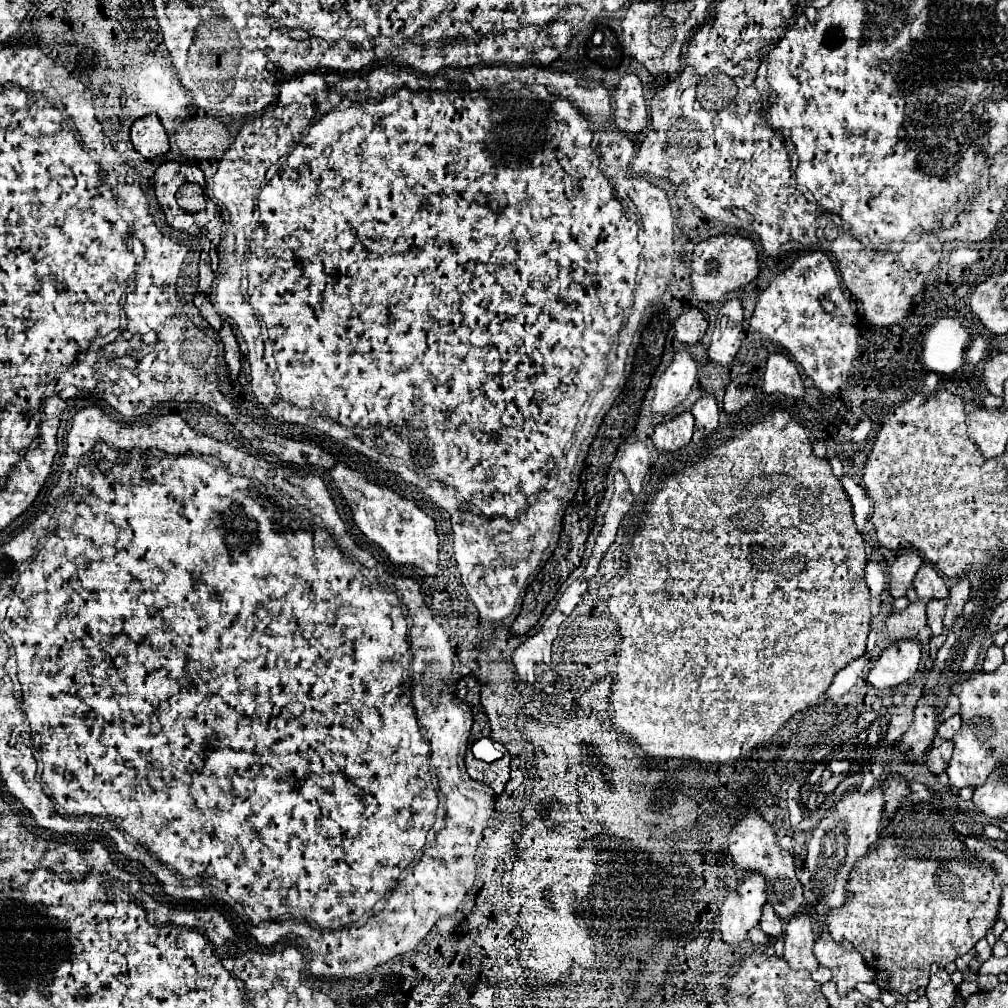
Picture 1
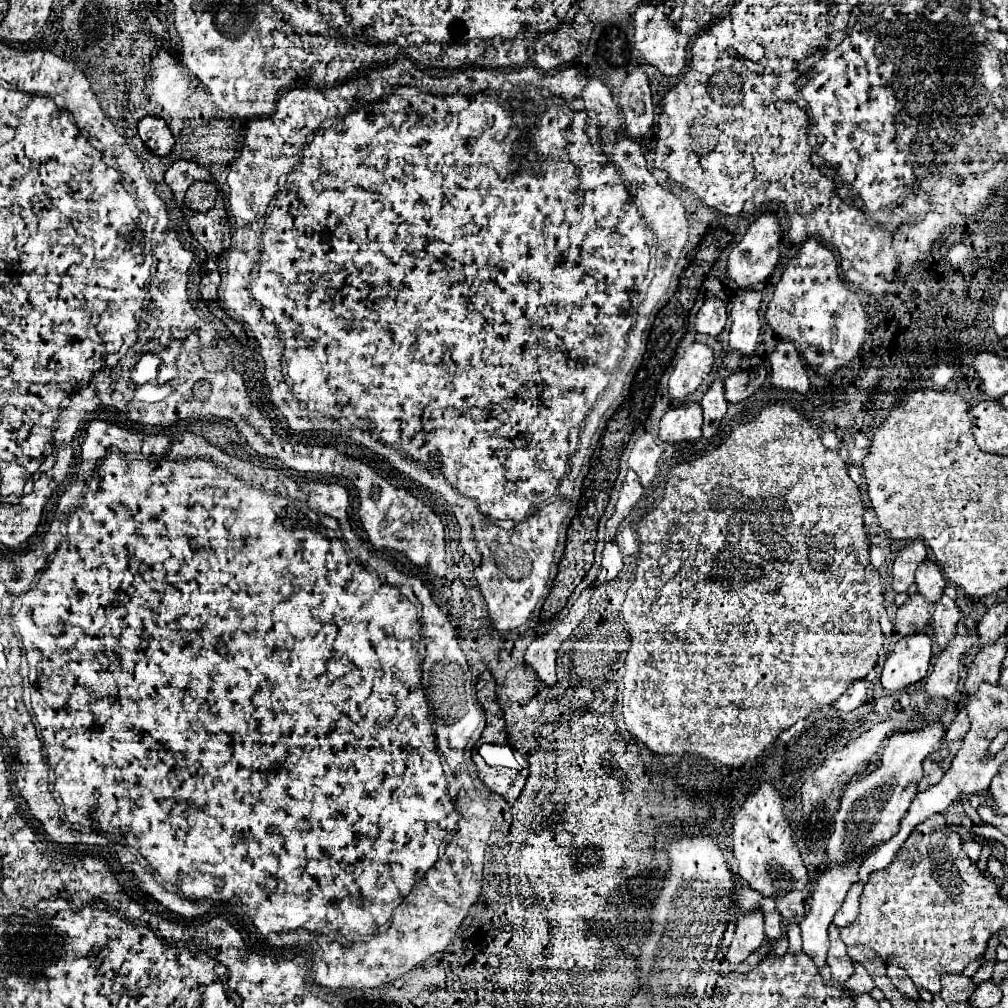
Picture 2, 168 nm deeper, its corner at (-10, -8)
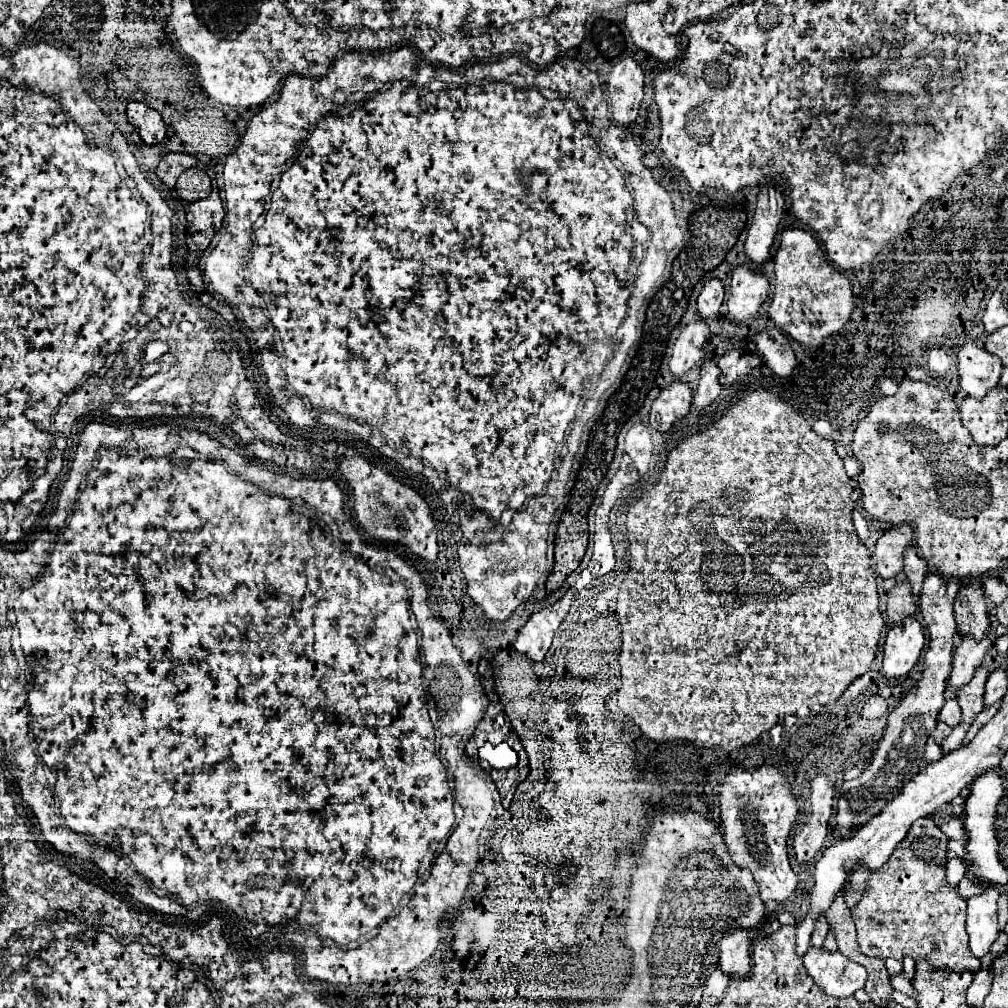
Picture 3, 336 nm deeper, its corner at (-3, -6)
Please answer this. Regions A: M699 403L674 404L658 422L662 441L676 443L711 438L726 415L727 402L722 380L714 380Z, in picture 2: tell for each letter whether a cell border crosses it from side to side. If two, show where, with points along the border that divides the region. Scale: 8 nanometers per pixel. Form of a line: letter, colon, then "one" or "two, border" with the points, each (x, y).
A: two, border (700, 403), (702, 408), (701, 432), (703, 436)

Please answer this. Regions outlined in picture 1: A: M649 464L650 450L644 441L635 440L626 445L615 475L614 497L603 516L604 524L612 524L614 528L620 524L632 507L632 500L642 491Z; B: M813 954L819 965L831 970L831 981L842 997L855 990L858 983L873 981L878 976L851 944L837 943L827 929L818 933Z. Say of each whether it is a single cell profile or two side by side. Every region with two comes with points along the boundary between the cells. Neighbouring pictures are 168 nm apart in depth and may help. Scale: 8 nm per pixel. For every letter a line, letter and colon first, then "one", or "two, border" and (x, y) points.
A: two, border (619, 471), (627, 480), (630, 493), (634, 498)
B: one

